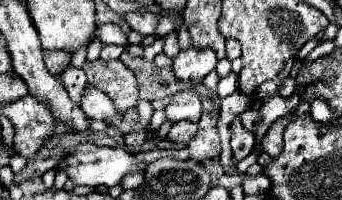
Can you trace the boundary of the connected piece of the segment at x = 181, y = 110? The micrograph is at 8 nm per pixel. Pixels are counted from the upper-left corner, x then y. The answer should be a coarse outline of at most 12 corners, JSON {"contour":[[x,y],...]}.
{"contour":[[179,91],[165,109],[169,121],[199,123],[201,97]]}

